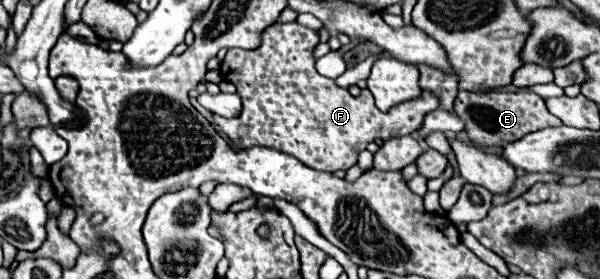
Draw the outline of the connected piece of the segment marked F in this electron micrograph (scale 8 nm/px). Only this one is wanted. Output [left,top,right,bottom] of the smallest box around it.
[216,22,440,172]

